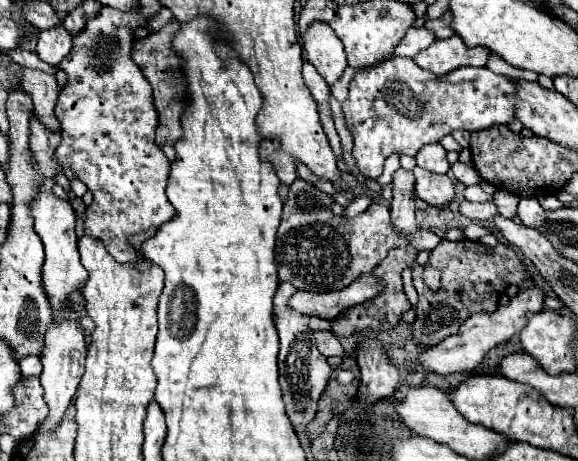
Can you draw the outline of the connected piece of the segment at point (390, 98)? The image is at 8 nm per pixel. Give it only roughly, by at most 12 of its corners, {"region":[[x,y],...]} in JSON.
{"region":[[408,57],[356,71],[342,105],[358,169],[514,119],[486,67]]}

